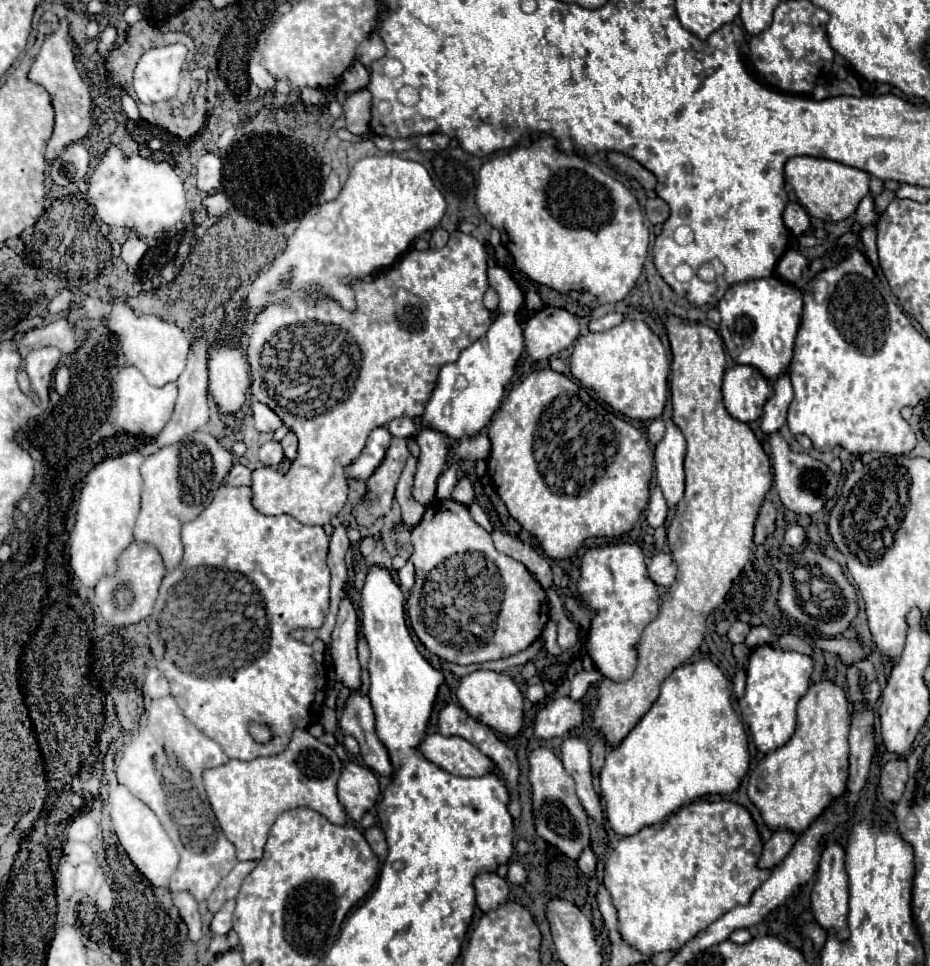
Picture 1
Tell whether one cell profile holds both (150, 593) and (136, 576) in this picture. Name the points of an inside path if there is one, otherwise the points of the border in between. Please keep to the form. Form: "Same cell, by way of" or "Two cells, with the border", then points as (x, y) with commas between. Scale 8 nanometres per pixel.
Same cell, by way of (142, 587)

